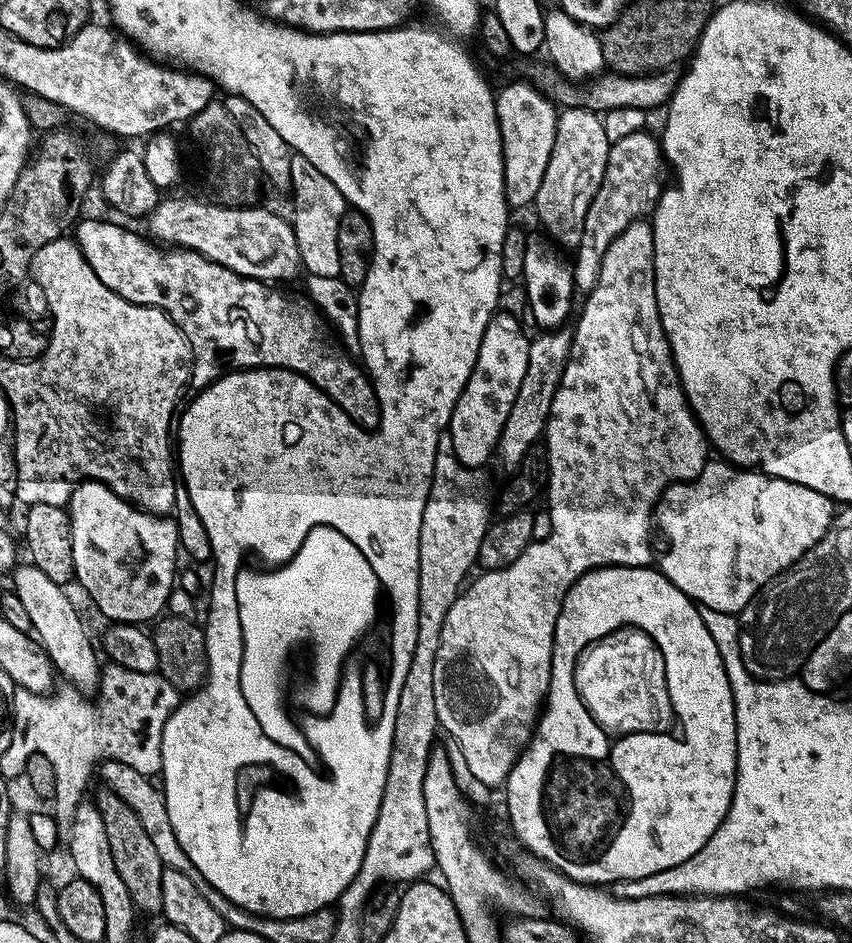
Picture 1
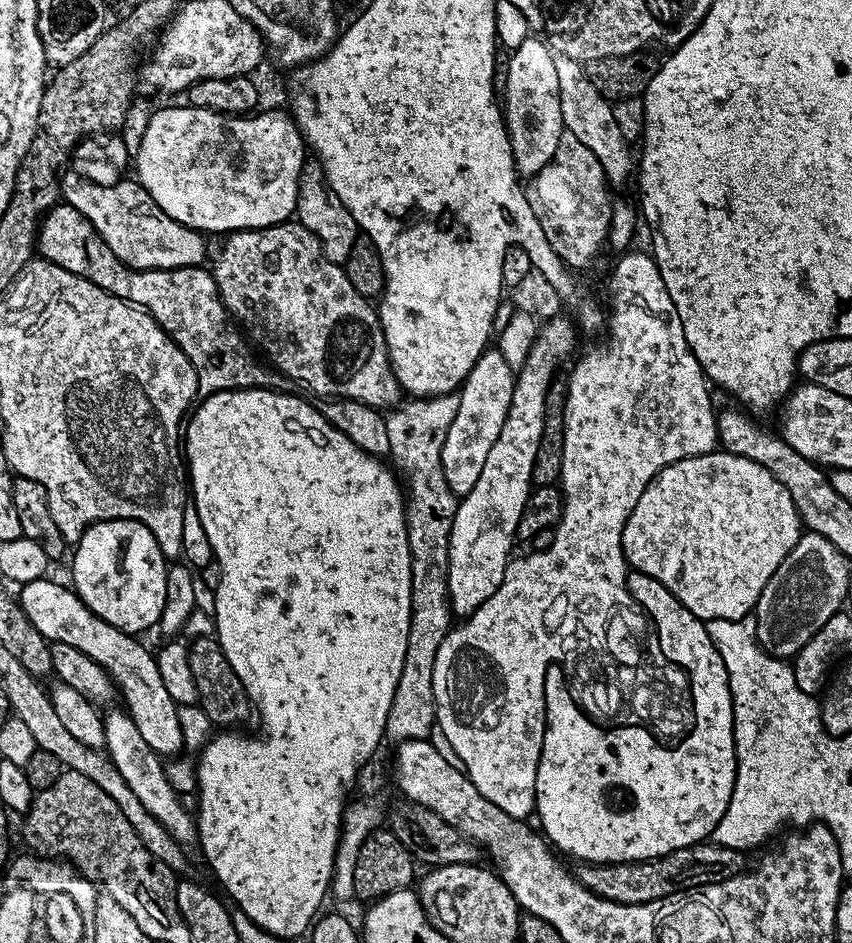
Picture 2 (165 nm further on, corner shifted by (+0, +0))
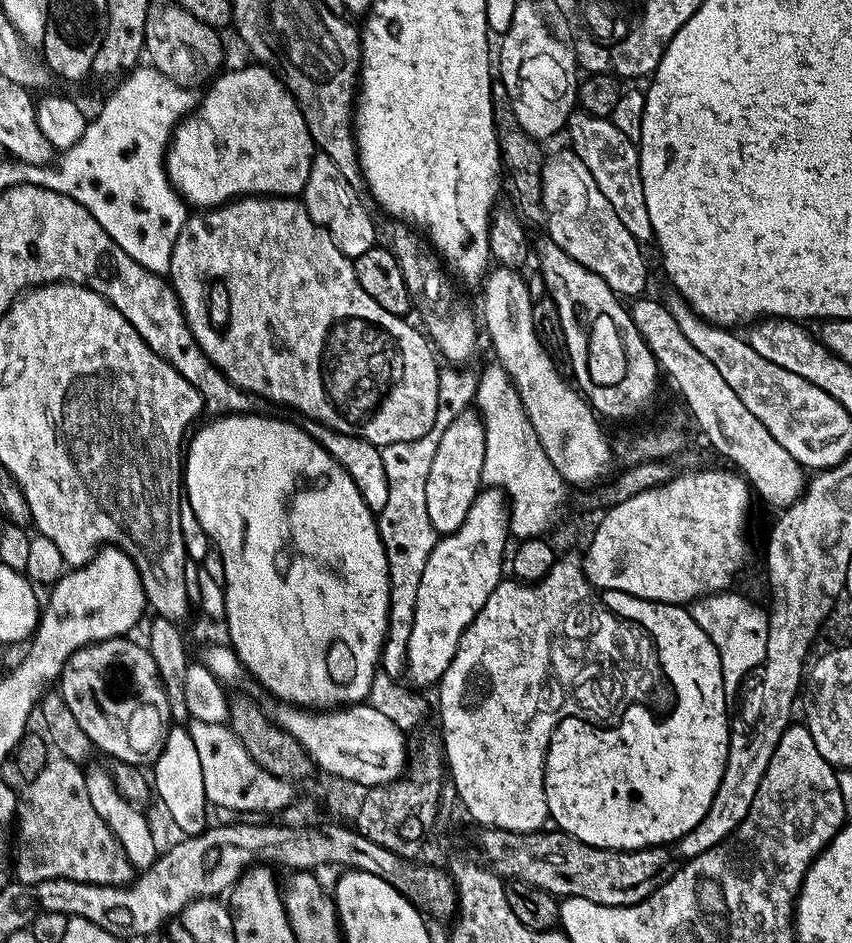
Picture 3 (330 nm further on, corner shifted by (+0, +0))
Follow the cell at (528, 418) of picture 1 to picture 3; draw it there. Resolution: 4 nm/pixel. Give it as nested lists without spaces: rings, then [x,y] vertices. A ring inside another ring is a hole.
[[[481,487],[470,506],[470,511],[466,513],[466,522],[462,522],[458,530],[441,535],[437,539],[434,550],[430,550],[430,558],[426,558],[426,570],[422,570],[422,582],[418,585],[418,606],[414,606],[414,626],[410,630],[410,646],[406,650],[404,667],[409,685],[417,684],[420,687],[417,689],[420,690],[424,690],[427,684],[439,685],[458,650],[458,642],[462,634],[468,629],[470,622],[474,622],[478,610],[486,606],[486,598],[490,598],[490,594],[494,594],[494,590],[500,585],[506,572],[506,553],[510,548],[510,545],[508,546],[509,507],[500,489]]]

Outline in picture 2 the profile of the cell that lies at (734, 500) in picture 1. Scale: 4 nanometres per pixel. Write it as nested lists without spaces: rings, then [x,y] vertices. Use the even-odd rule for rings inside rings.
[[[713,450],[706,454],[682,458],[670,466],[666,466],[644,487],[642,498],[638,498],[634,510],[630,510],[630,518],[622,530],[620,545],[629,569],[635,570],[639,575],[649,576],[662,582],[662,586],[666,586],[666,590],[670,590],[670,594],[674,594],[674,598],[678,598],[678,602],[682,602],[682,606],[686,606],[686,610],[690,610],[690,614],[694,614],[699,620],[705,622],[709,620],[740,620],[755,609],[766,582],[776,573],[778,566],[786,558],[786,554],[790,554],[790,550],[794,550],[798,539],[796,524],[798,528],[794,498],[790,498],[790,490],[786,490],[786,486],[782,486],[782,482],[778,482],[778,478],[774,478],[770,474],[770,470],[766,470],[758,462],[745,456],[723,450]]]

